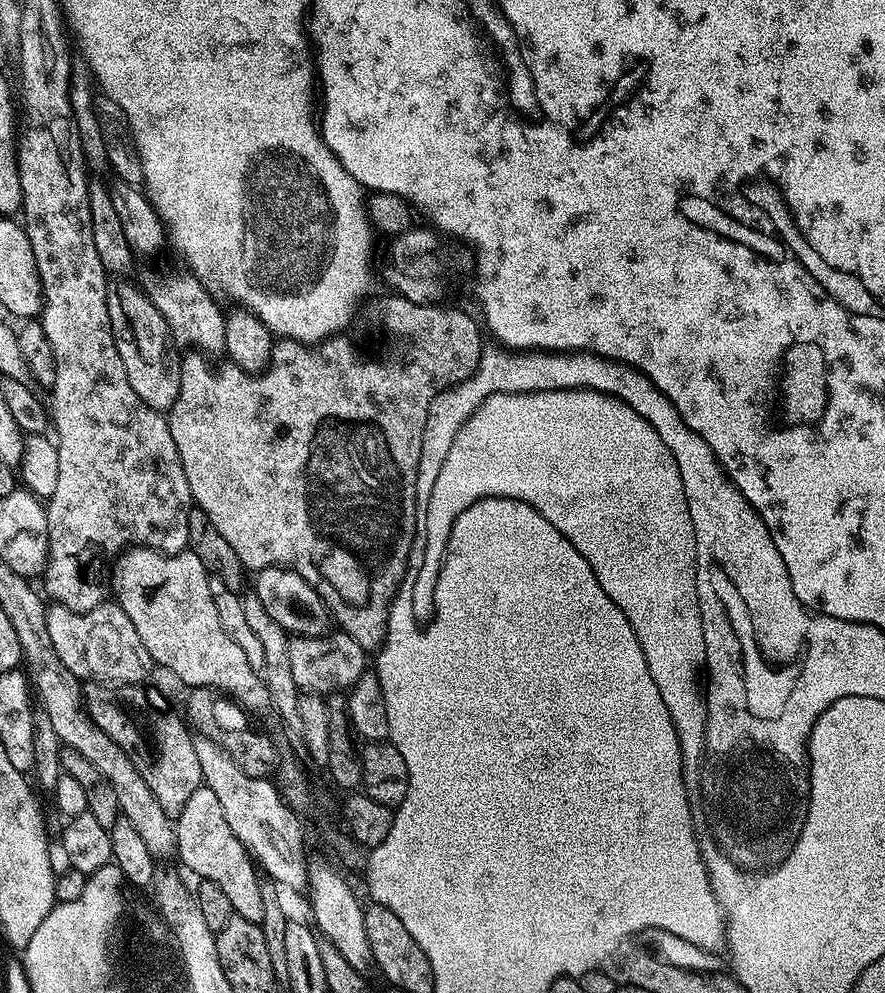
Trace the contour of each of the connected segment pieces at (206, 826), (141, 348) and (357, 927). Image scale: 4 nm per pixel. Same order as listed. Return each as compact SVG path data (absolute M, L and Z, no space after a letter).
M207 786L194 790L174 823L178 860L196 878L214 882L230 898L235 915L263 925L266 893L260 889L260 880L256 877L257 865L234 830L230 830L230 822L226 822L226 813L222 811L222 802L218 802L218 794L214 794L214 790Z
M128 278L113 279L108 285L108 313L114 342L118 346L122 366L126 366L126 378L130 378L134 392L152 409L166 412L172 408L178 398L178 390L181 389L182 352L172 336L166 318L158 314L158 306L150 302L143 287L124 279Z
M313 859L307 867L306 895L308 894L308 900L312 903L312 916L316 919L315 927L318 929L319 935L325 941L328 939L328 944L349 962L350 966L359 970L371 969L373 967L372 951L370 941L366 938L364 908L356 901L351 886L324 860L314 861Z

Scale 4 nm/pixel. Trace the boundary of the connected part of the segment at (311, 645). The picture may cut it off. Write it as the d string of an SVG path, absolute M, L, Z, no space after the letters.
M343 630L326 636L297 636L289 639L290 670L294 670L294 682L301 693L332 698L335 692L347 693L357 684L366 671L366 649L358 646Z

